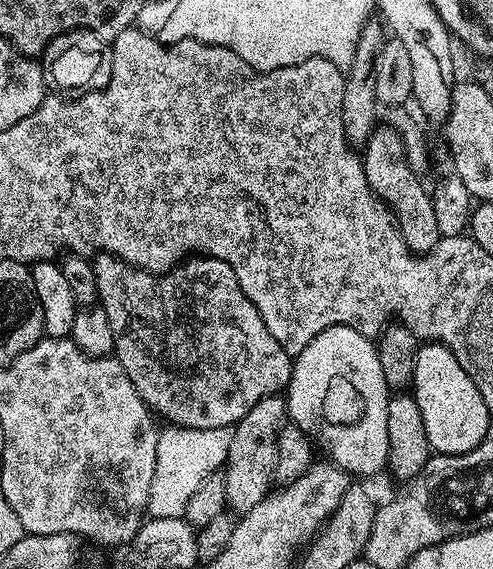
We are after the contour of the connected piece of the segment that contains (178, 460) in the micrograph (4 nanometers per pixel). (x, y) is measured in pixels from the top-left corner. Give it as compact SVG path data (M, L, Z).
M165 425L156 436L156 463L152 495L148 501L148 514L153 518L184 518L190 496L202 488L202 480L217 473L227 463L230 440L234 440L232 427L186 428Z

